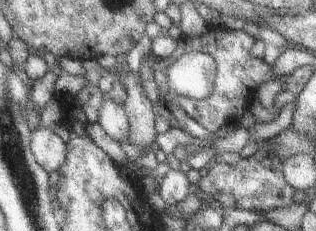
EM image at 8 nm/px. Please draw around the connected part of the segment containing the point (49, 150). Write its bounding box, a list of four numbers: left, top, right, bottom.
[30,125,66,173]

